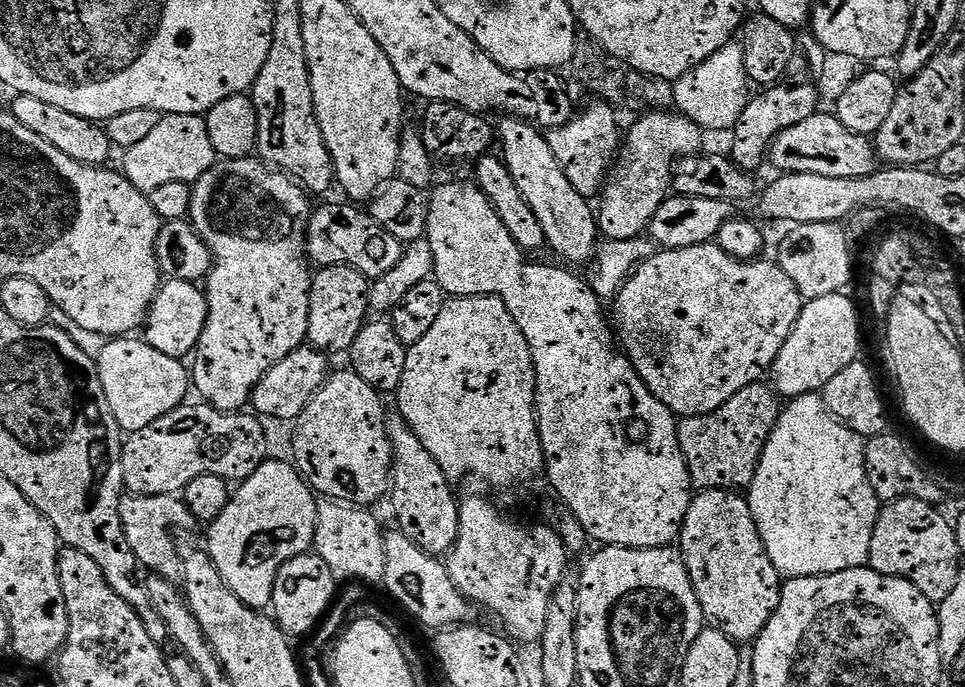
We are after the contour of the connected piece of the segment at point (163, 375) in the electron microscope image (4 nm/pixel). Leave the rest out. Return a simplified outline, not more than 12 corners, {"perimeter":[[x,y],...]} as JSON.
{"perimeter":[[143,339],[96,356],[100,400],[124,434],[186,402],[186,364]]}

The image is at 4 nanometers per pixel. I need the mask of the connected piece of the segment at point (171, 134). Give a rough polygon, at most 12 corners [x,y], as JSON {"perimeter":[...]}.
{"perimeter":[[161,115],[123,156],[145,194],[218,159],[204,116]]}

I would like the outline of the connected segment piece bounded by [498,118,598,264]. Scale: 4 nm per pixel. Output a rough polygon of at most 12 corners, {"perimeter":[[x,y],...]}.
{"perimeter":[[504,118],[502,159],[547,247],[591,258],[593,205],[570,186],[547,135]]}

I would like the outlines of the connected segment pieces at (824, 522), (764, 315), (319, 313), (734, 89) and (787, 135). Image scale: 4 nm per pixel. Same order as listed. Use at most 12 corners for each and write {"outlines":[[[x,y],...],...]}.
{"outlines":[[[787,401],[748,509],[784,578],[868,564],[865,441]],[[649,255],[614,332],[680,418],[757,383],[806,300],[772,258]],[[345,264],[313,275],[308,339],[347,353],[360,333],[369,281]],[[724,44],[673,85],[681,115],[733,129],[750,99],[743,47]],[[835,114],[781,128],[766,152],[777,173],[854,179],[874,144]]]}

